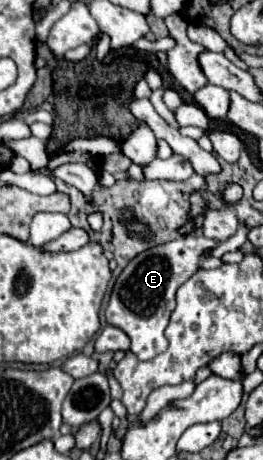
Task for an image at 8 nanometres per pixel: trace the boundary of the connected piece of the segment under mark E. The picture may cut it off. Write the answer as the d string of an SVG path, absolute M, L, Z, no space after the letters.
M186 236L166 244L158 244L138 254L118 276L108 308L106 320L112 326L122 328L132 340L130 352L140 360L150 360L154 354L166 350L168 342L164 330L168 326L170 314L176 306L176 290L200 268L200 258L204 252L210 252L218 246L218 242L206 236Z

